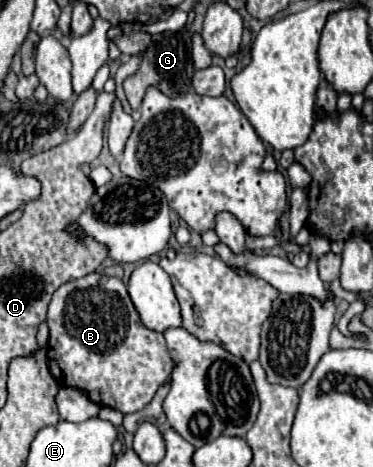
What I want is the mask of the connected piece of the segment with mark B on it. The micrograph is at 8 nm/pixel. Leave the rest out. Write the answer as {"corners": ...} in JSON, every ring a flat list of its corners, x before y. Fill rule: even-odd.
{"corners":[[91,272,79,280,59,286,53,294,47,312,49,326,49,368,61,386,71,386,85,390,93,402,119,410,121,414,131,414,145,408,157,388,171,376,173,360,167,352,163,336,149,330,139,320,139,314,127,294,127,286,119,278,109,278,99,272]]}

